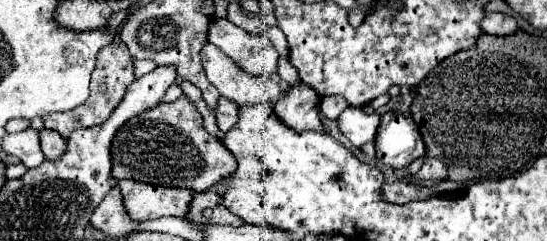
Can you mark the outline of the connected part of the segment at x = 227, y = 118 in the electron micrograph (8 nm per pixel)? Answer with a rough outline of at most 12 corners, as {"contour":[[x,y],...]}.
{"contour":[[219,98],[215,118],[221,132],[229,132],[237,118],[239,106]]}

